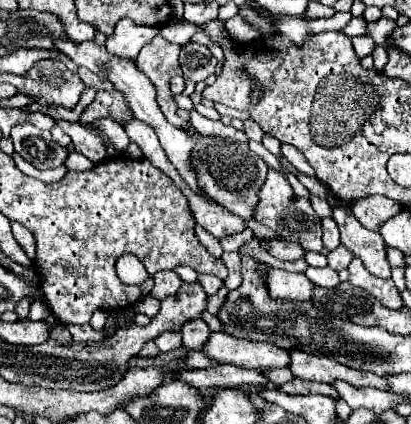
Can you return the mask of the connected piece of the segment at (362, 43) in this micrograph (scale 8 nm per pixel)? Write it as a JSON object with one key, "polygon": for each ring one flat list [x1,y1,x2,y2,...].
{"polygon":[[365,35,365,37,353,37,351,41,355,45,355,53,357,53,359,59,363,59,365,55,371,55,373,49,375,49,375,43,373,43,373,39,369,35]]}

